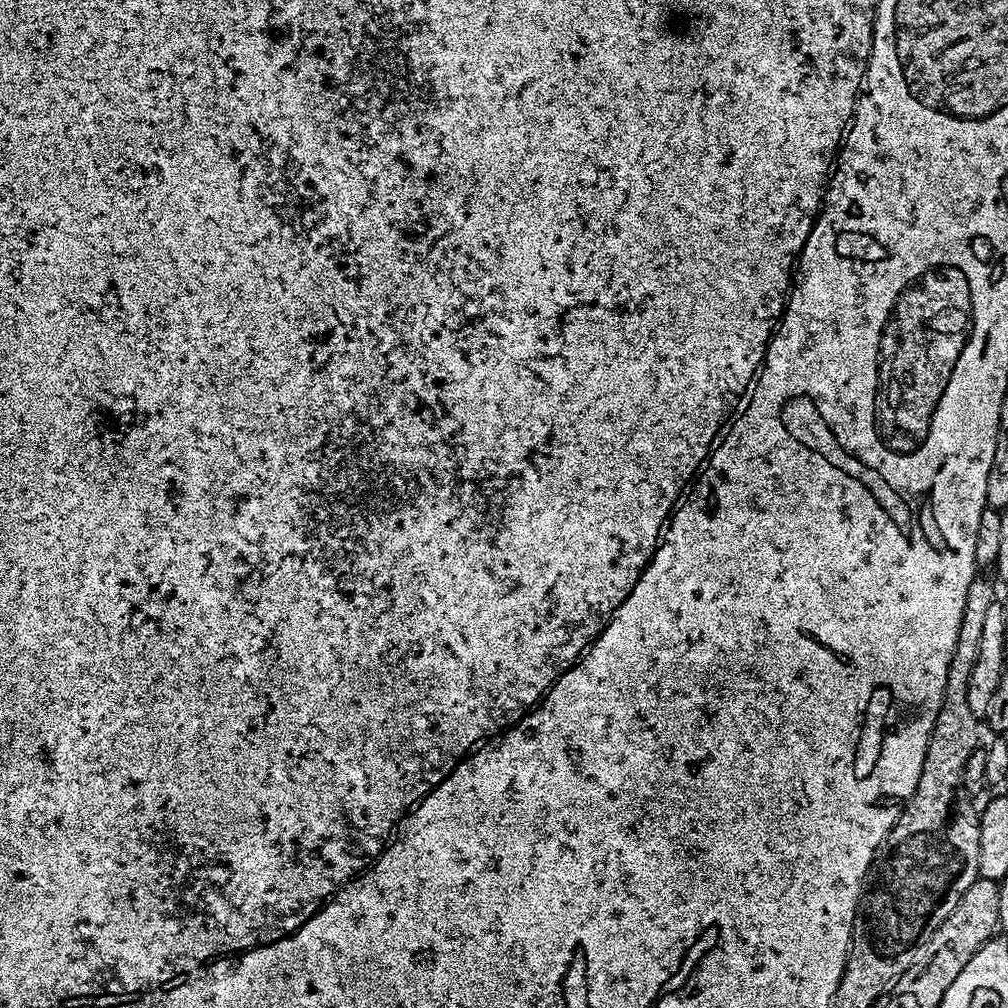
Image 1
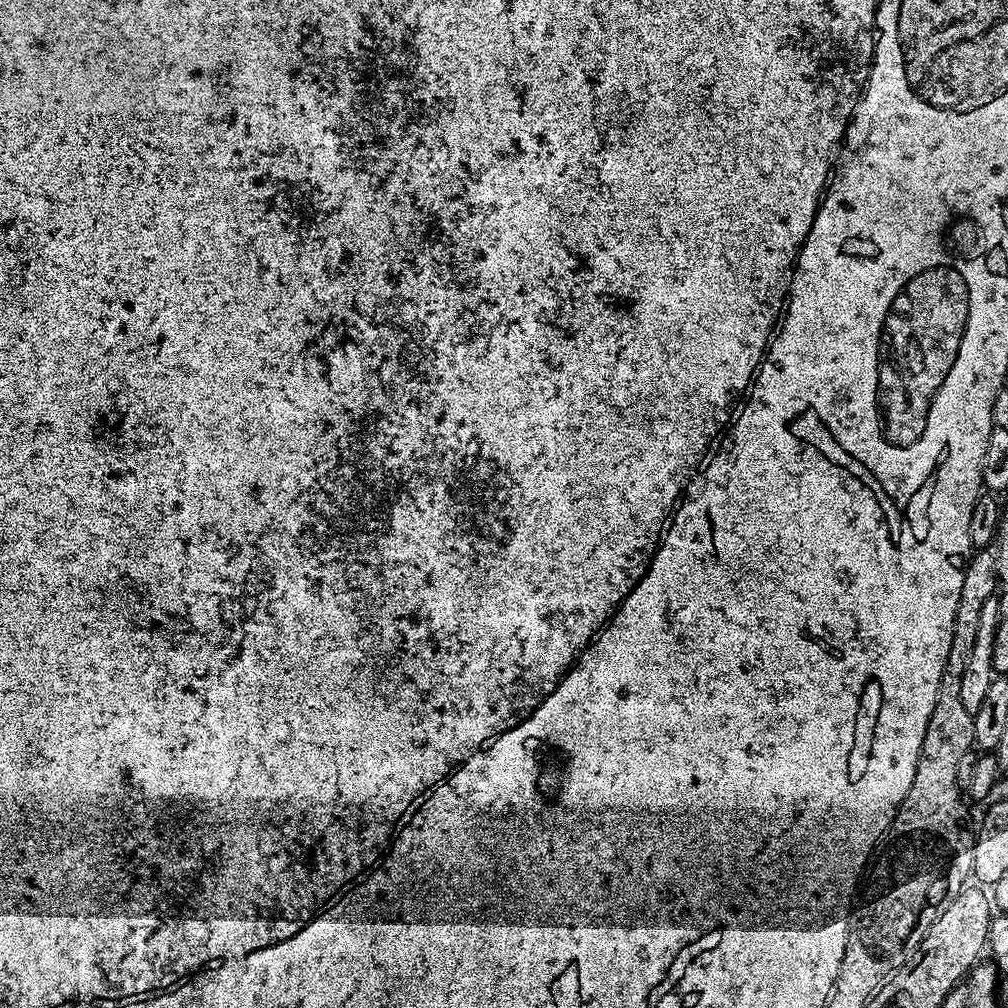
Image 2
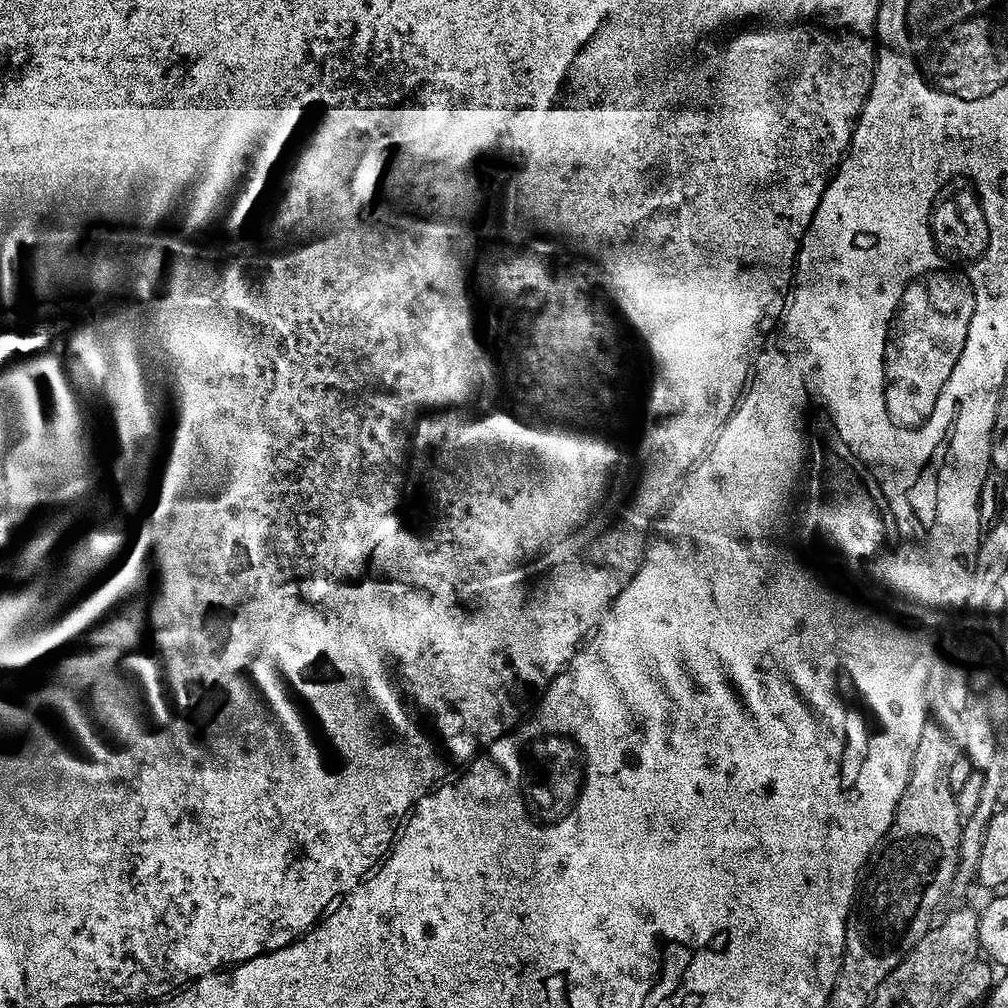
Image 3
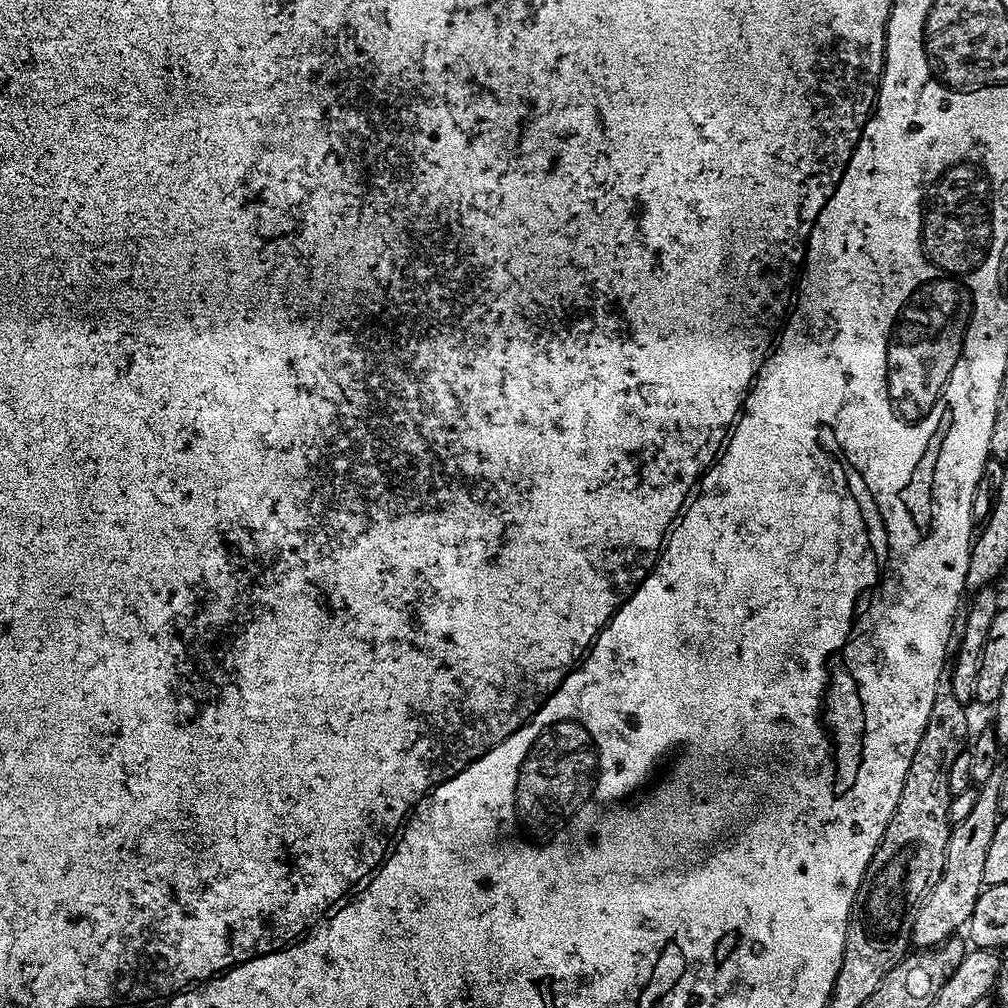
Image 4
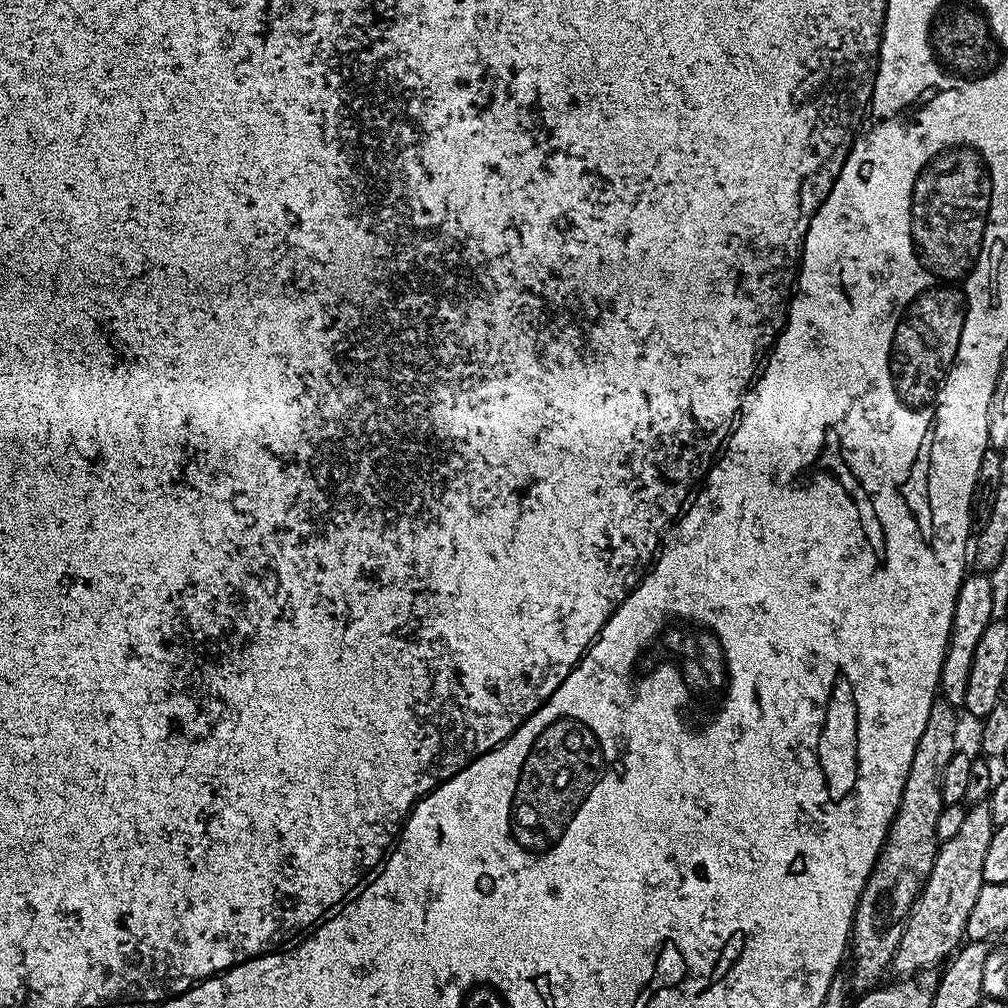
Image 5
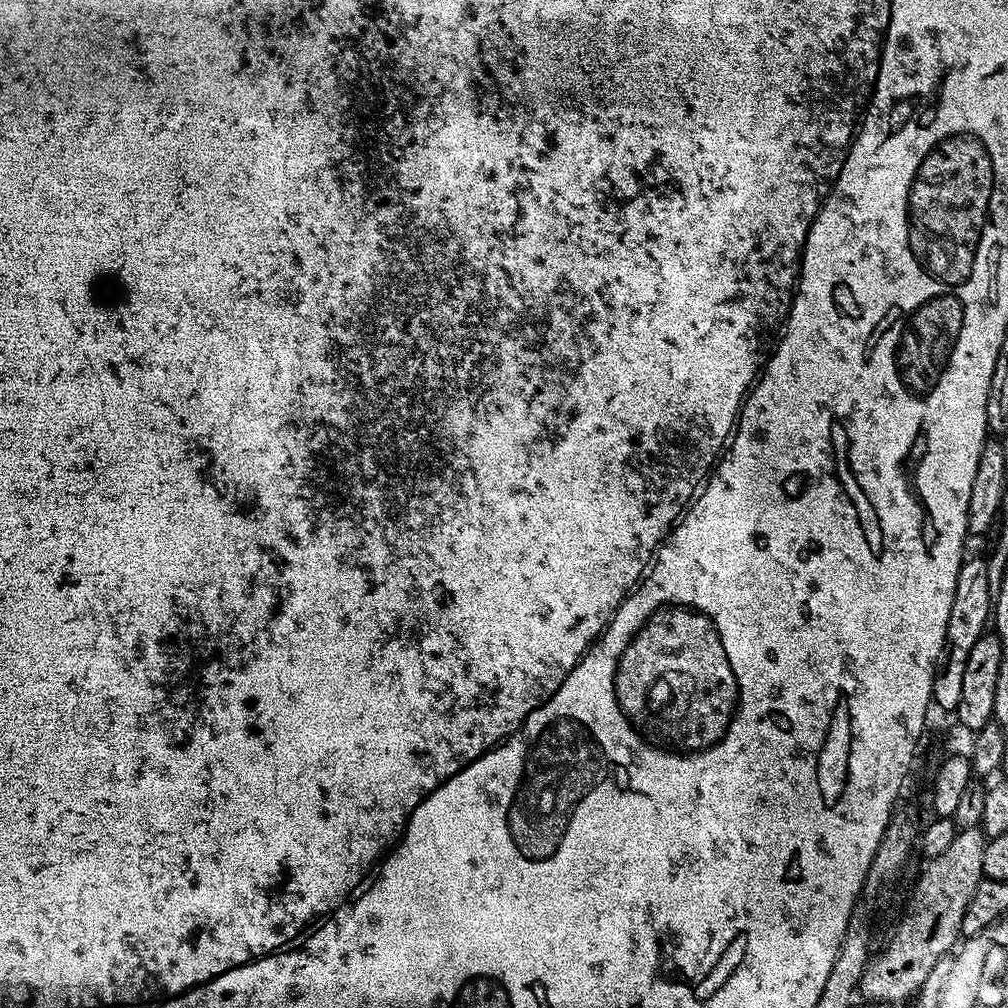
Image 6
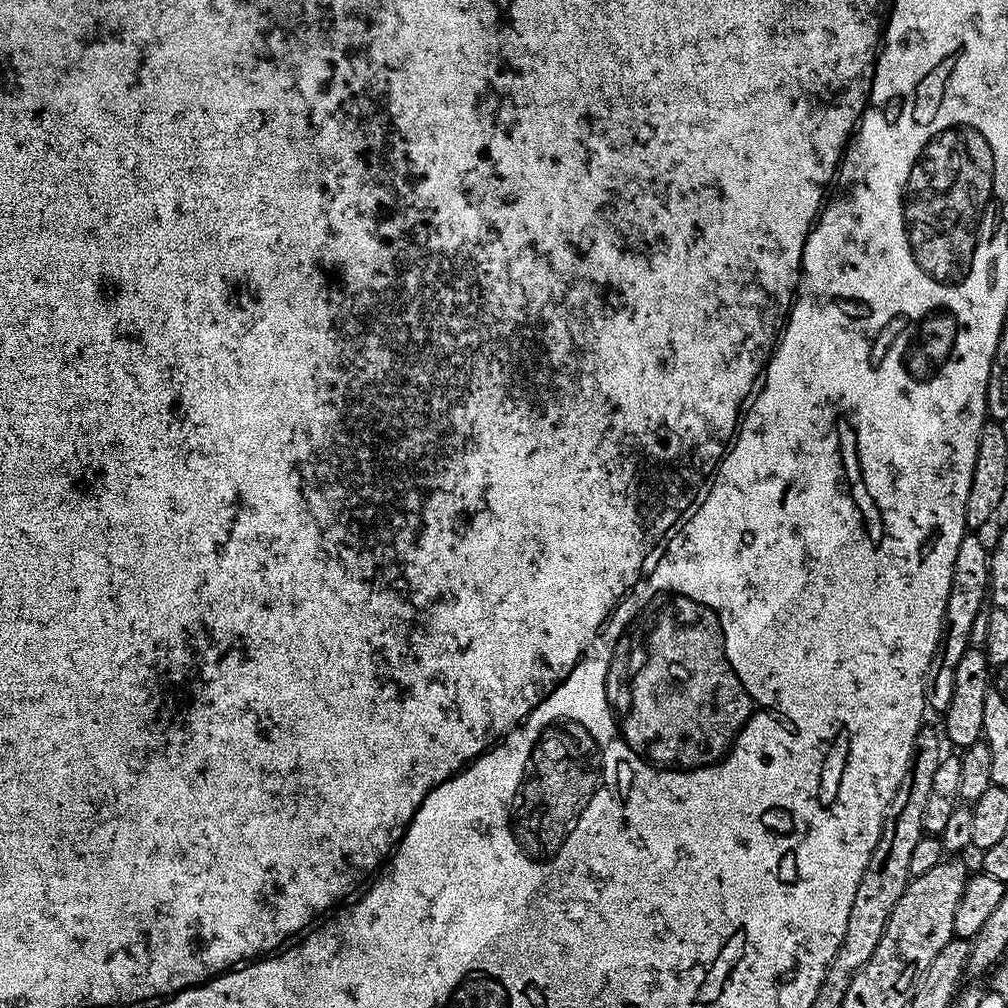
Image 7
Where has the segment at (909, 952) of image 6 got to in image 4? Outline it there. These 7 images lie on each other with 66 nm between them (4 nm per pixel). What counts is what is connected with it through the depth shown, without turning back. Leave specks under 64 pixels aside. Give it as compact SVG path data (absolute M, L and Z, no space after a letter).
M994 771L984 784L979 785L970 815L962 818L960 824L951 825L944 869L938 882L916 911L916 920L912 923L912 944L917 949L935 948L945 940L953 939L959 933L956 931L959 928L961 931L967 925L974 910L974 902L978 902L980 890L985 887L986 854L990 854L990 842L994 842L994 830L1002 815L998 806L1000 783L1002 775L999 771Z

